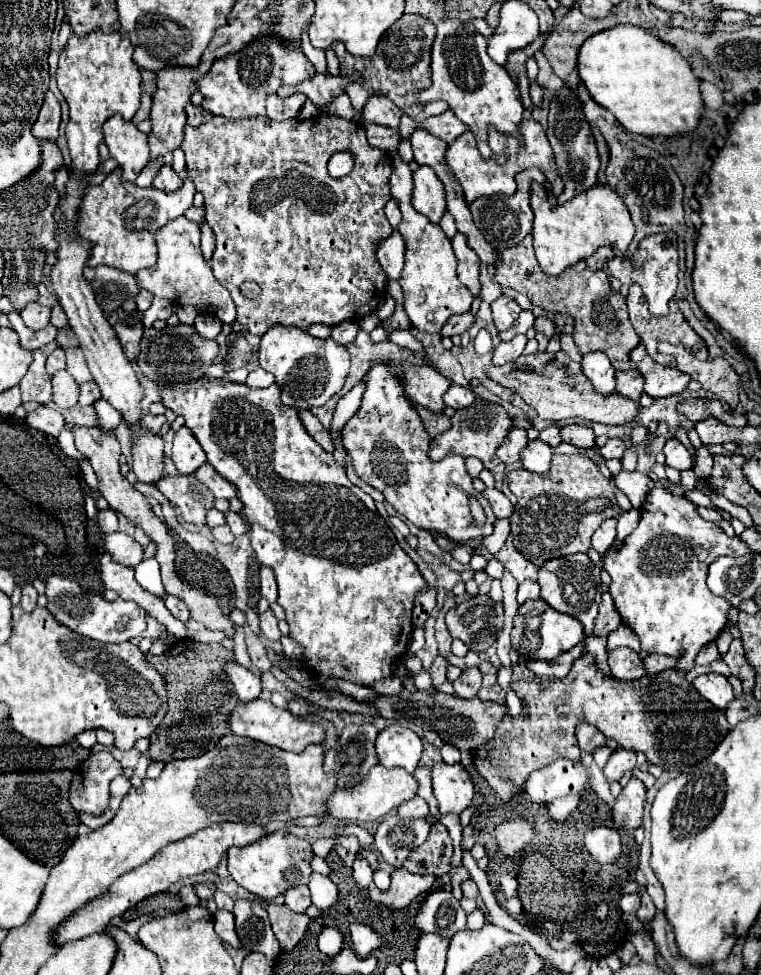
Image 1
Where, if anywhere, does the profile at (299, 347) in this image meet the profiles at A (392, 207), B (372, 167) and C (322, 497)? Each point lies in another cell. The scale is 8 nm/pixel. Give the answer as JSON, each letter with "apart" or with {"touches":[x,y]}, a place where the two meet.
{"A":"apart","B":{"touches":[283,325]},"C":{"touches":[281,400]}}

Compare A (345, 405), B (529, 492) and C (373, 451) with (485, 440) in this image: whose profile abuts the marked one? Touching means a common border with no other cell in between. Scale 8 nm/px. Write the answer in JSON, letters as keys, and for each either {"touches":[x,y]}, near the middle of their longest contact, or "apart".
{"A":"apart","B":"apart","C":{"touches":[443,456]}}

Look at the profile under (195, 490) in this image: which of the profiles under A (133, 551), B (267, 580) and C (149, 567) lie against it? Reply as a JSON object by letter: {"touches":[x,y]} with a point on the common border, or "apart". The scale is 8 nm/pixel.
{"A":"apart","B":"apart","C":"apart"}

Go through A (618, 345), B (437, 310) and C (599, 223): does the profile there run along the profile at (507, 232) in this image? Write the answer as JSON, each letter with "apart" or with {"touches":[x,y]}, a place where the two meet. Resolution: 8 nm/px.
{"A":{"touches":[514,244]},"B":"apart","C":{"touches":[529,203]}}

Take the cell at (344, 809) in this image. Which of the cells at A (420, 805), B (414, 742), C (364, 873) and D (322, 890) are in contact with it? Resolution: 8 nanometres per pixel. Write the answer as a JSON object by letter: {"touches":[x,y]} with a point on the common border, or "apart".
{"A":{"touches":[406,800]},"B":{"touches":[395,767]},"C":"apart","D":"apart"}

